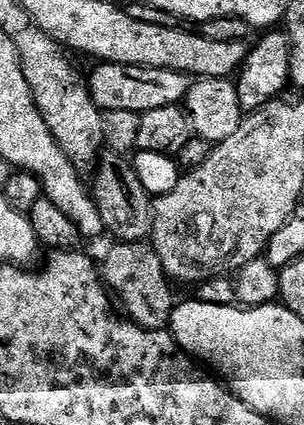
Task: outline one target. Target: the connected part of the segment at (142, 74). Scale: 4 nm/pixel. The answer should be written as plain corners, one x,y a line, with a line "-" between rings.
109,61
97,64
92,74
87,74
86,84
96,106
101,111
132,111
145,113
157,107
180,105
187,98
188,88
193,78
184,73
175,73
169,69
138,67
137,65
119,65

